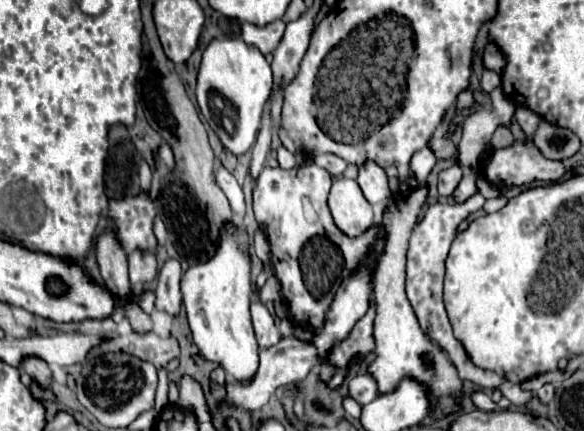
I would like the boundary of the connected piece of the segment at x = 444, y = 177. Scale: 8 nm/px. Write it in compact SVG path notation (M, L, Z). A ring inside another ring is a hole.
M457 164L447 168L447 170L443 170L439 174L439 194L441 196L451 196L459 180L461 180L461 168Z

